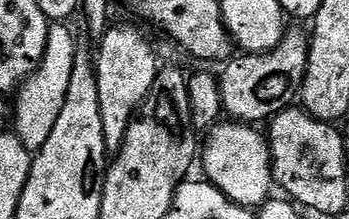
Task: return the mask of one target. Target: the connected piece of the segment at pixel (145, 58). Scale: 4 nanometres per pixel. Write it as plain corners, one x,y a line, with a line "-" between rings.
112,24
98,45
99,53
97,49
94,58
97,95
101,95
101,127
108,150
117,151
123,146
129,123
135,120
139,106
147,100
161,62
155,58
154,47
131,25

